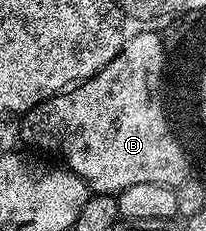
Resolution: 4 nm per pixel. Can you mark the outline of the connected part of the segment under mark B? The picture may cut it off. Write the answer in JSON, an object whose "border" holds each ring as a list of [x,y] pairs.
{"border":[[[160,32],[137,33],[137,37],[129,40],[117,53],[117,57],[105,65],[105,69],[59,95],[46,99],[31,111],[23,112],[18,120],[20,140],[39,151],[60,155],[67,170],[84,179],[88,192],[96,195],[115,195],[129,189],[129,185],[148,183],[151,177],[153,180],[155,177],[161,179],[161,167],[165,167],[165,159],[189,159],[188,152],[169,122],[168,112],[159,111],[159,95],[155,88],[160,86],[165,75],[164,46],[165,39]]]}

